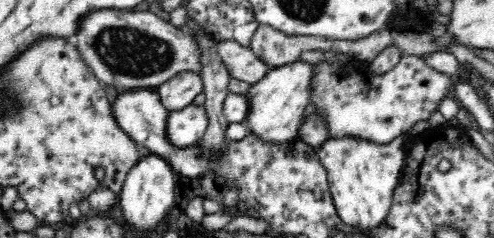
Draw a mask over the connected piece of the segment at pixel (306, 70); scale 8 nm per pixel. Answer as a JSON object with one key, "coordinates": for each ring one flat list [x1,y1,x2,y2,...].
{"coordinates":[[300,59,276,68,270,67,256,85,249,87,250,93,247,97,251,111,246,118,247,129,257,134,261,140,271,142,289,141,297,136,301,125,299,121,314,95,315,75,317,68]]}

